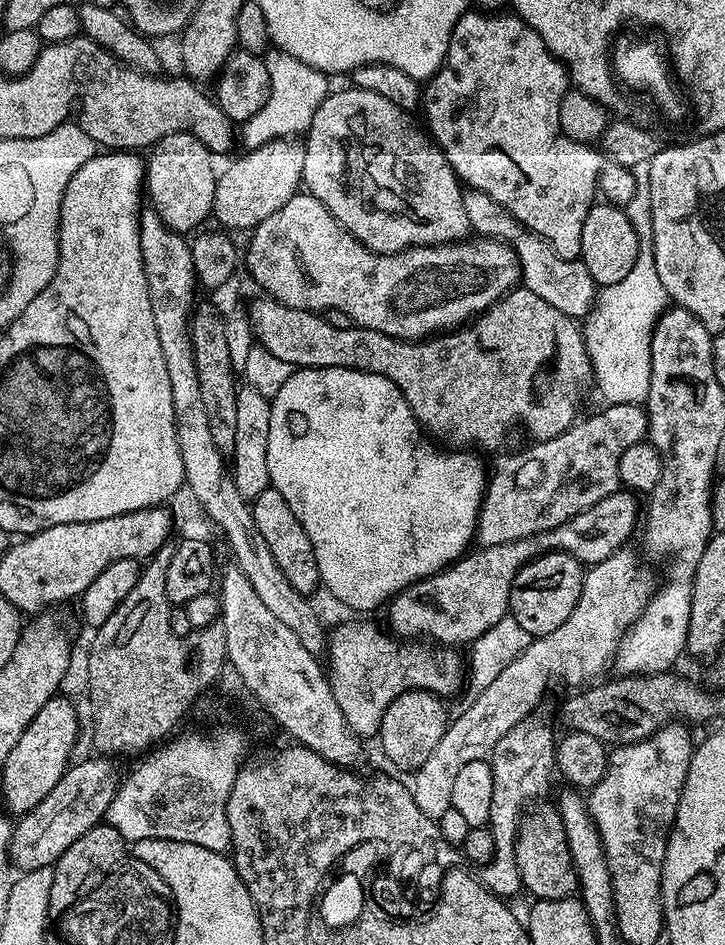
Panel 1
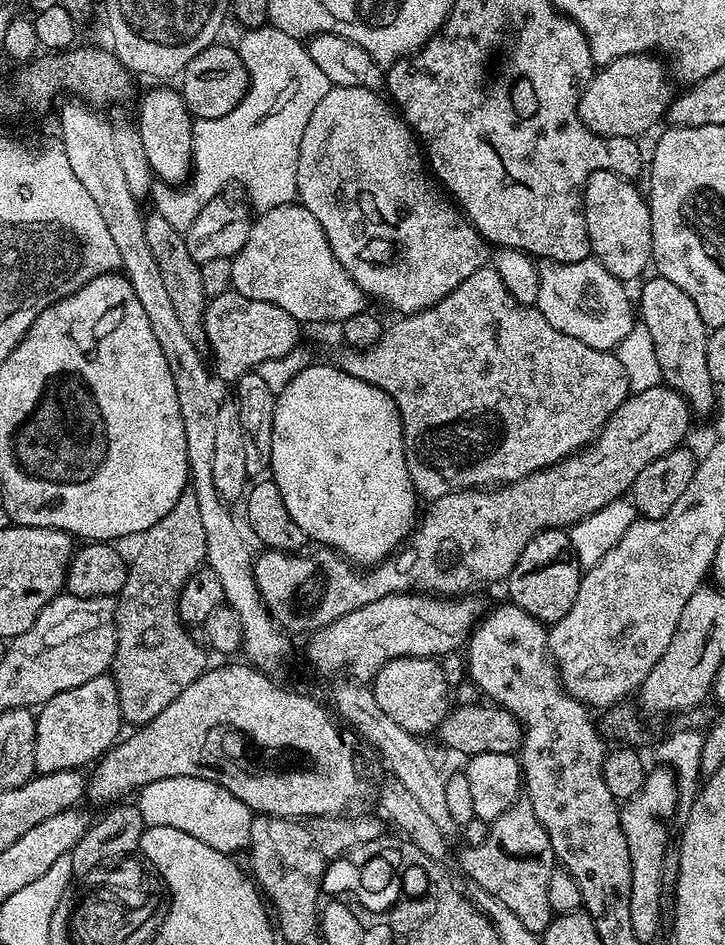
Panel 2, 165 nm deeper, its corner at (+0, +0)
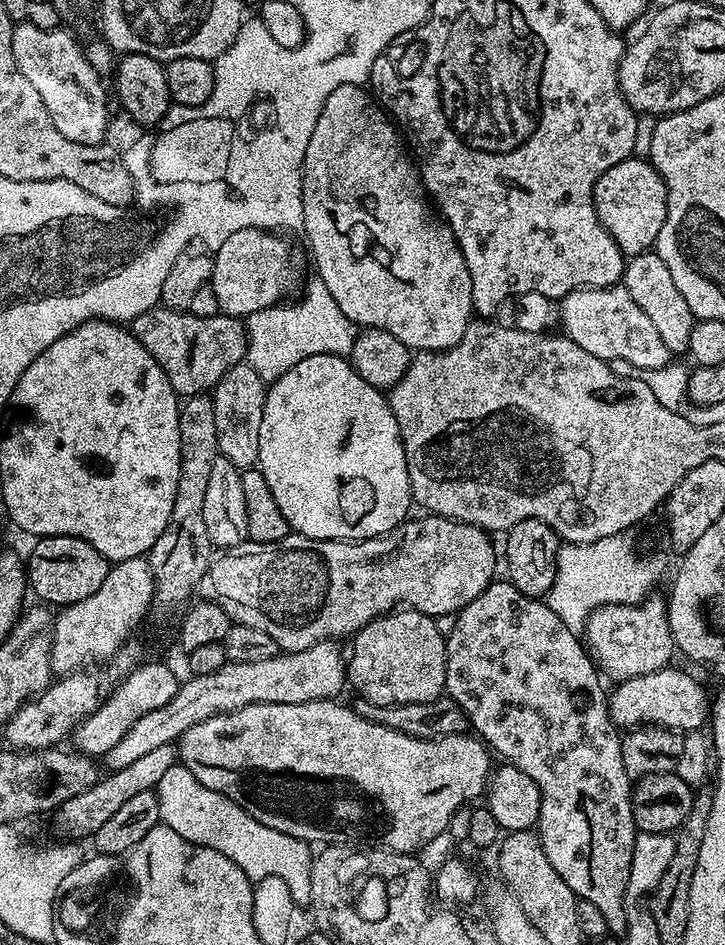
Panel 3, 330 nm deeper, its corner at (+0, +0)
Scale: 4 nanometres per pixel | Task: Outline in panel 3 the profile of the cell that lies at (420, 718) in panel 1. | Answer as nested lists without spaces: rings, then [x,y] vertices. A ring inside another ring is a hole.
[[[396,610],[386,616],[377,616],[369,624],[365,624],[355,633],[352,644],[352,656],[347,657],[346,672],[349,677],[356,679],[360,687],[359,695],[382,707],[394,707],[398,704],[431,705],[444,692],[446,682],[446,662],[448,661],[448,646],[445,633],[435,619],[421,612],[411,610]]]

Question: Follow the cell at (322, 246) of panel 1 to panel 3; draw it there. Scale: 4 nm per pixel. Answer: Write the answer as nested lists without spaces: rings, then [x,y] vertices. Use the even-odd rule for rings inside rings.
[[[247,228],[238,230],[238,234],[230,234],[219,241],[212,262],[212,279],[210,281],[214,294],[218,298],[218,306],[225,316],[247,318],[261,308],[270,308],[281,303],[280,287],[288,276],[288,244],[283,235],[263,228]]]

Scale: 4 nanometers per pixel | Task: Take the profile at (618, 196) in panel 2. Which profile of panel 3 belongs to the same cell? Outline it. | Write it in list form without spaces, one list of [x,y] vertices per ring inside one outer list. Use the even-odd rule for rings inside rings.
[[[629,158],[610,166],[610,170],[600,175],[594,186],[594,202],[601,226],[625,257],[631,258],[655,245],[662,222],[666,222],[668,188],[651,162],[644,158]]]

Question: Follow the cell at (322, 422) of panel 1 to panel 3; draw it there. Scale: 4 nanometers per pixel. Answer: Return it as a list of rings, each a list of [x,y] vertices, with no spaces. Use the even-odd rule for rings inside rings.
[[[314,354],[314,358],[302,358],[298,366],[290,366],[286,374],[271,381],[264,397],[262,426],[258,430],[258,467],[266,478],[266,484],[278,502],[289,529],[293,533],[319,540],[369,540],[375,536],[384,536],[395,532],[405,520],[409,519],[408,507],[413,507],[412,483],[408,477],[408,463],[404,453],[404,443],[400,437],[400,427],[388,405],[388,397],[381,389],[375,388],[355,372],[343,356],[334,354]]]

